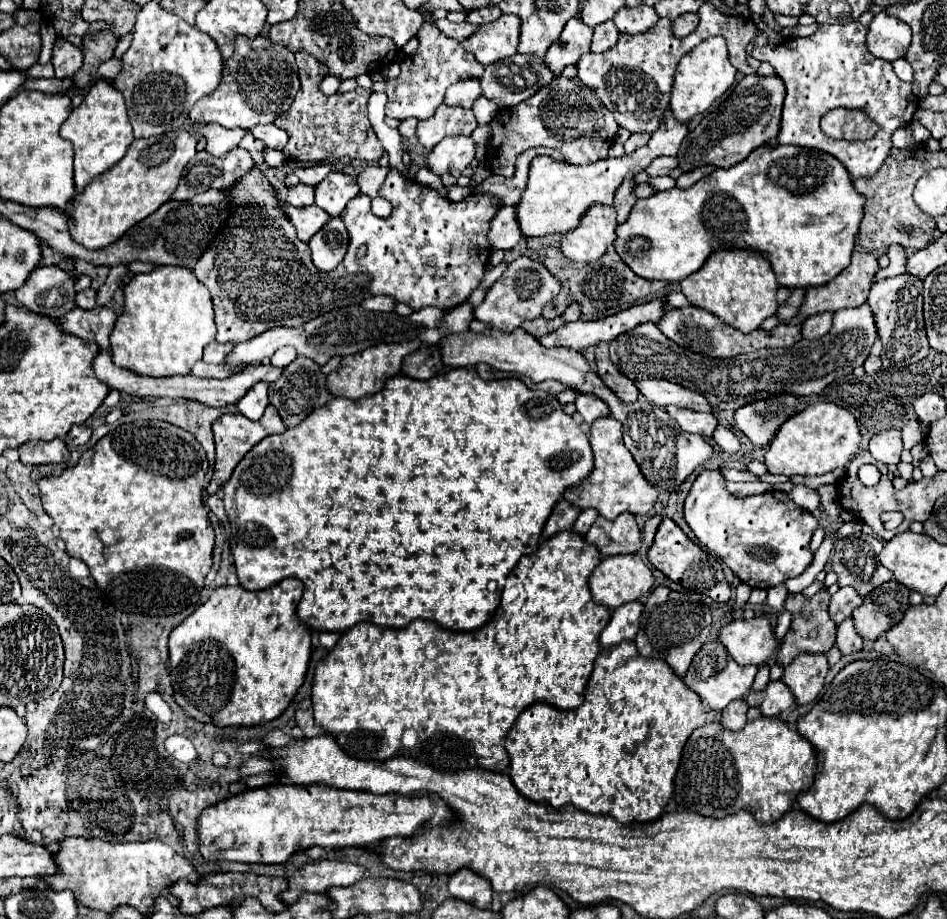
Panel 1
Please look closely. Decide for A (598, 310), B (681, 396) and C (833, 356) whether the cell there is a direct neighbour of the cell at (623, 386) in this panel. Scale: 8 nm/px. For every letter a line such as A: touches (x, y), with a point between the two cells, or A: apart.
A: apart
B: touches (637, 389)
C: touches (616, 366)

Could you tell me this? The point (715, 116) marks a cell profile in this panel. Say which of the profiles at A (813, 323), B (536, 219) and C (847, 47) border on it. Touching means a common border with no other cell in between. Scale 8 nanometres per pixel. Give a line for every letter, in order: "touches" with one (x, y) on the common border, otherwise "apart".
A: apart
B: touches (681, 142)
C: touches (783, 103)

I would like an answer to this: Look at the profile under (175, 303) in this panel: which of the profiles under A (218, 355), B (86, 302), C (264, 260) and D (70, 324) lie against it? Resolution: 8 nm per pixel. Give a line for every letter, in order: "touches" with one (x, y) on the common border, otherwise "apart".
A: touches (206, 346)
B: apart
C: touches (211, 301)
D: touches (112, 329)

